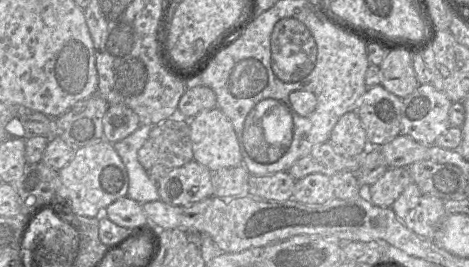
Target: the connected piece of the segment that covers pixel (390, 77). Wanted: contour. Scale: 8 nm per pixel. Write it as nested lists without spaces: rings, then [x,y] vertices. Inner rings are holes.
[[[398,49],[386,53],[379,65],[381,86],[401,99],[412,94],[419,86],[412,57],[406,50]]]

